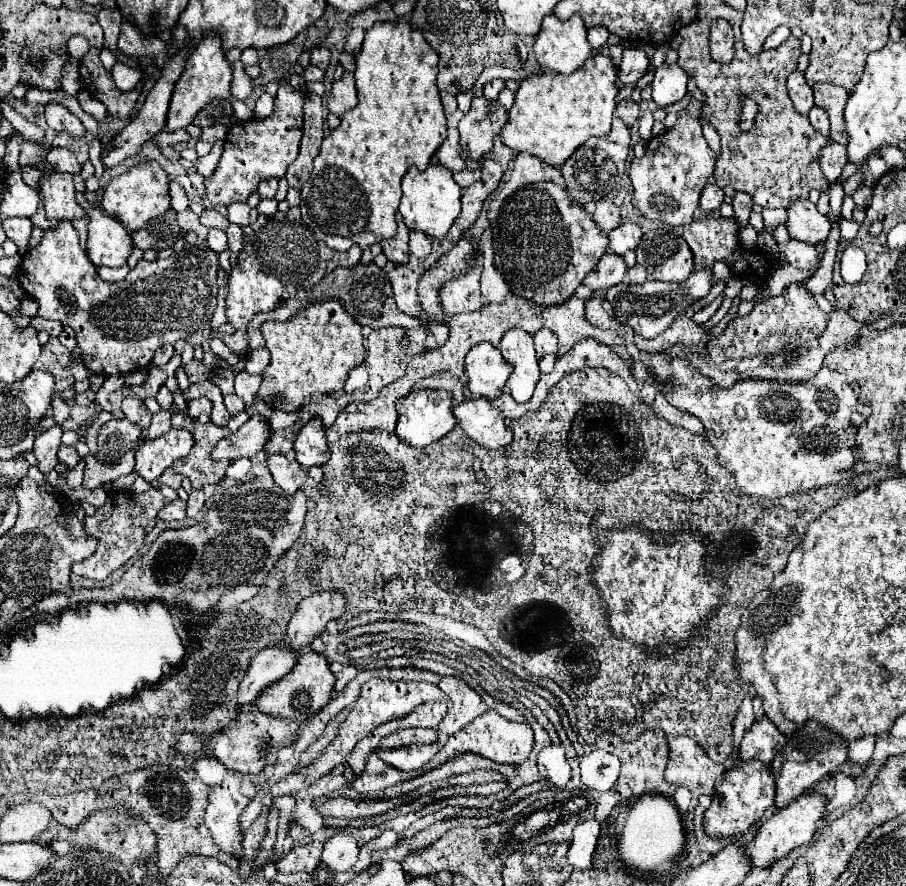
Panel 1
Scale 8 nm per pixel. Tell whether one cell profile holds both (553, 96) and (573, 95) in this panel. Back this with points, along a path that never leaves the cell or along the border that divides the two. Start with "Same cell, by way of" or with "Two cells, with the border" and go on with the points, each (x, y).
Same cell, by way of (563, 92)

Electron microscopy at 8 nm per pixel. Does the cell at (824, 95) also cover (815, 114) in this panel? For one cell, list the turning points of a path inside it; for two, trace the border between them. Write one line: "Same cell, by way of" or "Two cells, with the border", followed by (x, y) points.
Two cells, with the border (815, 106), (821, 107), (829, 115), (829, 120), (831, 123), (829, 136)

